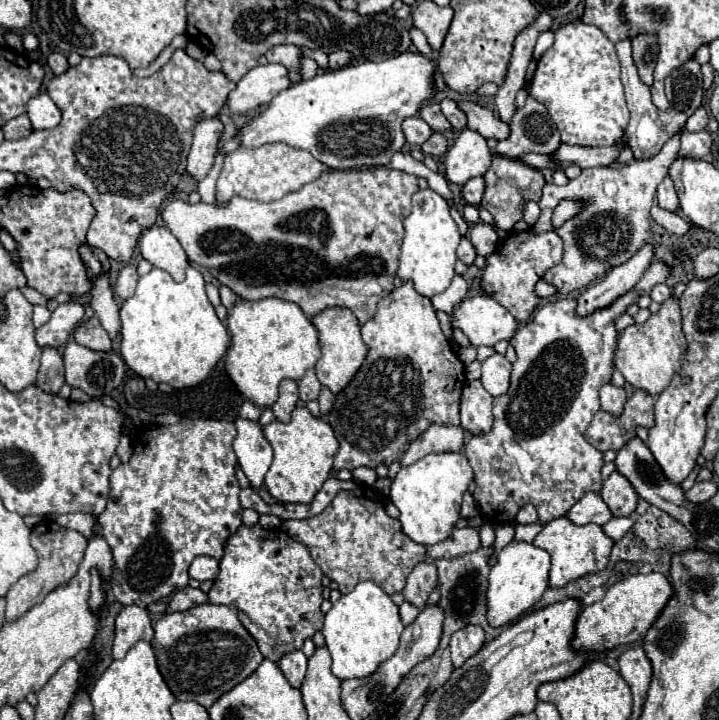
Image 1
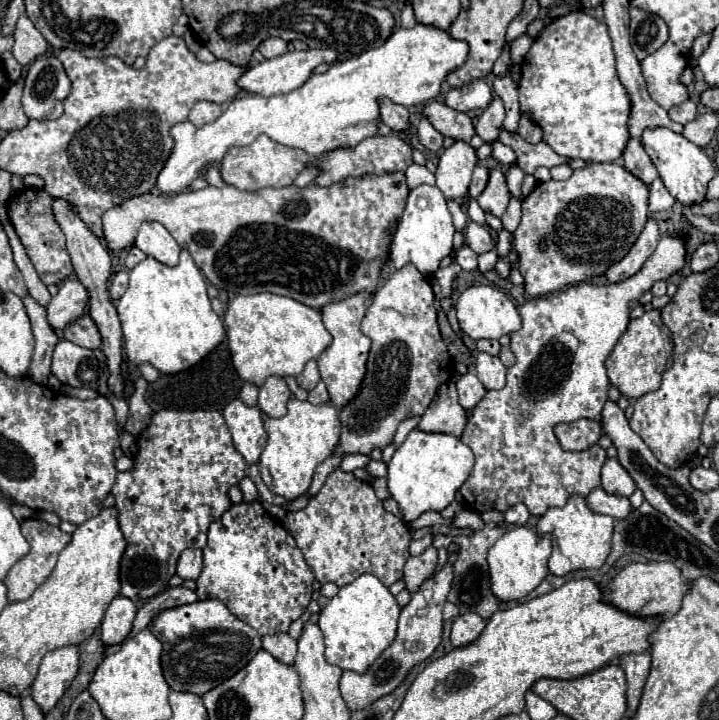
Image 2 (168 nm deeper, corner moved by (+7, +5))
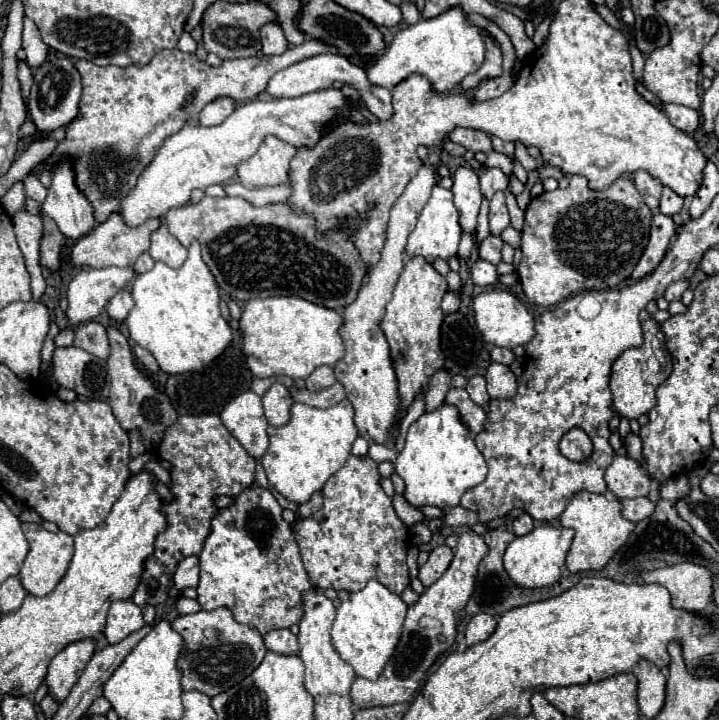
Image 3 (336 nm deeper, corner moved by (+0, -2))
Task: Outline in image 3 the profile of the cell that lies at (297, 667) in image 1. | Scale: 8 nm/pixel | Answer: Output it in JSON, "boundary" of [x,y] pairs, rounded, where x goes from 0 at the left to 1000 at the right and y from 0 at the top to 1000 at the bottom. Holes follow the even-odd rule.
{"boundary":[[[387,874],[367,882],[367,893],[376,904],[387,910],[414,910],[414,890],[403,874]]]}

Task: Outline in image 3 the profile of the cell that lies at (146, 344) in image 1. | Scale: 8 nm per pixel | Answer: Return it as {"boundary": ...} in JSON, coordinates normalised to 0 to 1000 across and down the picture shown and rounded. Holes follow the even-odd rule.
{"boundary":[[[275,335],[264,340],[261,360],[250,374],[220,363],[214,374],[192,382],[184,393],[184,413],[189,424],[175,443],[181,471],[209,488],[223,513],[234,521],[275,515],[275,510],[295,504],[323,476],[320,451],[306,438],[303,426],[303,396],[278,357]]]}

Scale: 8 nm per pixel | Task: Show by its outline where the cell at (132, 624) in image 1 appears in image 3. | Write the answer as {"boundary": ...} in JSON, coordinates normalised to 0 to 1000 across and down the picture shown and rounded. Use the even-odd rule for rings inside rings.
{"boundary":[[[159,835],[150,849],[150,865],[145,882],[150,893],[167,893],[184,876],[192,876],[200,868],[197,849],[184,835]]]}

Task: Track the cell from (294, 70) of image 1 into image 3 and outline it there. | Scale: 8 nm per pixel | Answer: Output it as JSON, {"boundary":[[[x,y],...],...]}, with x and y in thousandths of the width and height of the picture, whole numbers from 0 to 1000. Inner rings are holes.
{"boundary":[[[387,32],[364,38],[364,74],[367,76],[392,76],[401,68],[401,57]]]}

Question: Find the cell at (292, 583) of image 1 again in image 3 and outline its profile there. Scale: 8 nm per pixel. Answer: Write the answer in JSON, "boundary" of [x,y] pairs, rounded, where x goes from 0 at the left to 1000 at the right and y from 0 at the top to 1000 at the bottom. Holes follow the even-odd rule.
{"boundary":[[[348,676],[334,685],[320,704],[303,710],[303,715],[295,721],[295,740],[284,751],[284,763],[278,768],[275,838],[281,846],[295,849],[303,843],[317,843],[331,865],[342,865],[345,871],[353,871],[370,882],[381,874],[403,874],[406,868],[417,865],[420,826],[434,818],[437,813],[420,785],[406,729],[392,721],[392,704],[373,679]]]}

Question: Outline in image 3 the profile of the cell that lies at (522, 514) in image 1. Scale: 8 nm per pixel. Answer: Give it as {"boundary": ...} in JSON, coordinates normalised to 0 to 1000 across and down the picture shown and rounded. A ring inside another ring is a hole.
{"boundary":[[[726,713],[723,718],[715,721],[715,740],[718,740],[718,743],[732,743],[732,740],[737,740],[740,735],[743,735],[743,721],[740,721],[737,715]]]}

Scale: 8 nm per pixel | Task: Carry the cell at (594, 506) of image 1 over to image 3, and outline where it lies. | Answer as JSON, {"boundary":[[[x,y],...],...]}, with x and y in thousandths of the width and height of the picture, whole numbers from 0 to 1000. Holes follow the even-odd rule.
{"boundary":[[[885,690],[885,693],[865,693],[865,718],[876,721],[879,726],[887,726],[907,715],[910,699],[901,690]]]}

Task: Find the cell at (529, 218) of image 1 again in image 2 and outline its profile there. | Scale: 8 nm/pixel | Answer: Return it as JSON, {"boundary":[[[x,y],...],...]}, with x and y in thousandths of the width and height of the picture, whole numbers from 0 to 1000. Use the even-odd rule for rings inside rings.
{"boundary":[[[713,228],[711,233],[708,233],[708,239],[705,239],[705,261],[708,261],[708,267],[713,269],[713,272],[719,272],[719,275],[725,275],[725,253],[727,253],[727,247],[730,247],[730,239],[719,231],[719,228]]]}

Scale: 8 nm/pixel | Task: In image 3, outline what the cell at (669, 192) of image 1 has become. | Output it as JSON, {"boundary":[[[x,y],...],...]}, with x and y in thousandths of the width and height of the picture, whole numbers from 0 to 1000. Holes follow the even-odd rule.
{"boundary":[[[924,260],[921,274],[918,274],[915,293],[918,293],[918,296],[924,296],[924,299],[932,299],[932,301],[935,301],[935,299],[946,296],[949,285],[951,285],[949,274],[946,274],[946,271],[940,271],[940,268],[937,268],[932,260]]]}

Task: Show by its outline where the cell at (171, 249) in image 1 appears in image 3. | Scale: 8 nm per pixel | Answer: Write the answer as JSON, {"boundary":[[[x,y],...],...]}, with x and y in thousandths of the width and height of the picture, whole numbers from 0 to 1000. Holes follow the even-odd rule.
{"boundary":[[[225,313],[220,321],[211,324],[209,329],[211,340],[209,340],[209,357],[214,363],[225,363],[231,365],[234,371],[253,371],[253,365],[259,363],[259,354],[261,354],[261,346],[256,346],[250,340],[250,335],[234,324],[234,318]]]}

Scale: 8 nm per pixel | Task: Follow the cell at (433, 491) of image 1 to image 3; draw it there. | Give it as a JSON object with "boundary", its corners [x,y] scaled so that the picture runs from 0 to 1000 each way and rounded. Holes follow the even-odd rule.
{"boundary":[[[612,563],[604,574],[590,574],[570,596],[565,621],[554,629],[551,657],[565,671],[565,696],[584,707],[590,701],[623,707],[640,699],[640,690],[668,674],[676,665],[679,649],[670,629],[662,624],[659,604],[643,590],[637,568],[629,563]]]}

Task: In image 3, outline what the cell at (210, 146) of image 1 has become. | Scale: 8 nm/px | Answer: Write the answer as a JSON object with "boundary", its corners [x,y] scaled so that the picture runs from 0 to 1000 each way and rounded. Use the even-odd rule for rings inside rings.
{"boundary":[[[317,135],[300,138],[300,140],[289,143],[289,146],[278,154],[278,160],[275,160],[275,171],[284,174],[284,176],[303,174],[303,171],[309,171],[309,168],[325,154],[325,149],[328,149],[328,143],[325,143],[323,138],[317,138]]]}

